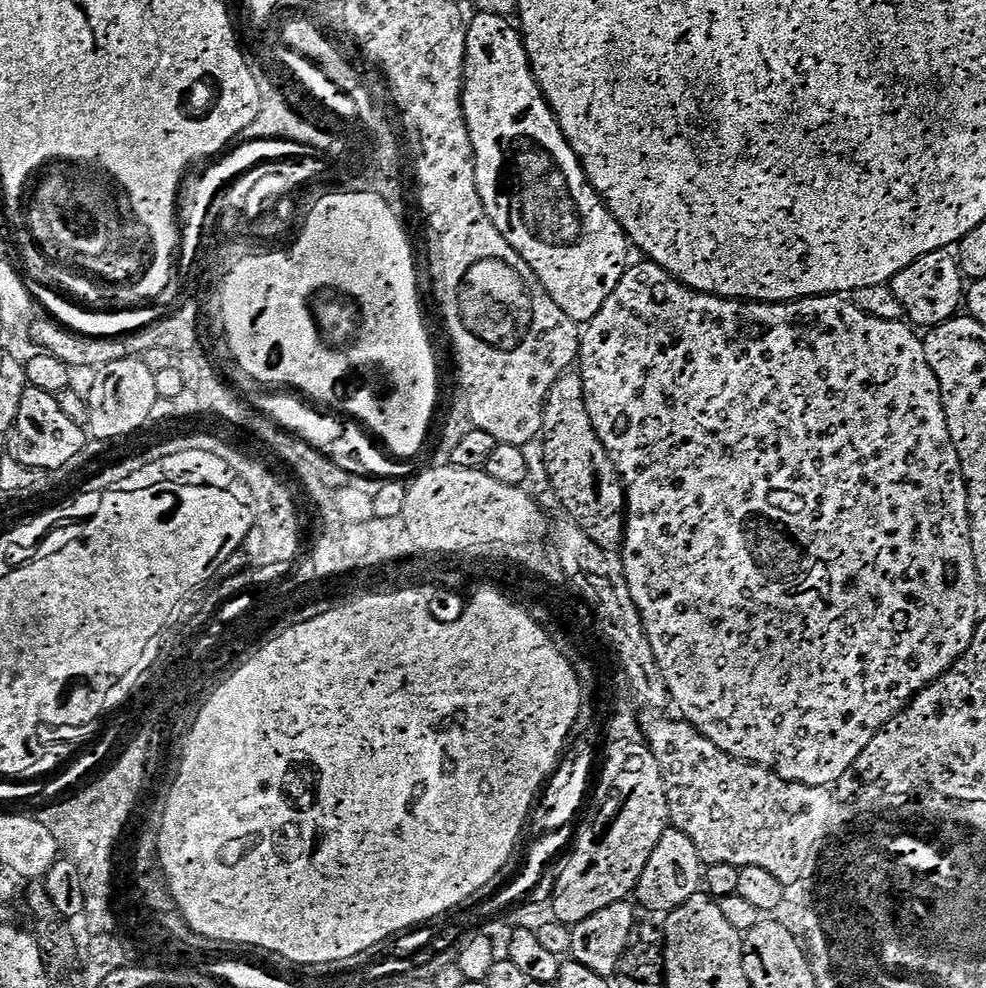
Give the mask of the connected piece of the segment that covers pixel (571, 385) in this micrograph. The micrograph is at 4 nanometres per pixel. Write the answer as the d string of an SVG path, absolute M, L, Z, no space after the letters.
M565 374L550 390L548 402L544 405L544 464L548 467L548 480L560 499L564 512L586 532L598 546L616 550L624 542L624 521L626 519L626 493L624 481L621 480L611 458L606 454L594 426L590 422L590 414L584 401L584 383L578 374Z

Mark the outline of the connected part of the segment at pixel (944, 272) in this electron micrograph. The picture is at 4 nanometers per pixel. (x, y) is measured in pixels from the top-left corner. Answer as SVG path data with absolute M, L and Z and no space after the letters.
M952 248L934 250L918 258L890 283L898 302L902 302L905 317L920 330L945 324L961 311L966 300L966 277L960 269L960 257Z

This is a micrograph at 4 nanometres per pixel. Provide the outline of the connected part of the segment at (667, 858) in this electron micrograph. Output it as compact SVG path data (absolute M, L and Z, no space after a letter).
M670 826L664 831L662 838L658 838L658 846L654 846L654 854L650 854L650 862L646 862L642 878L638 878L634 893L635 903L641 909L649 908L652 912L673 912L701 891L705 883L705 873L706 865L701 860L694 842L686 834Z

